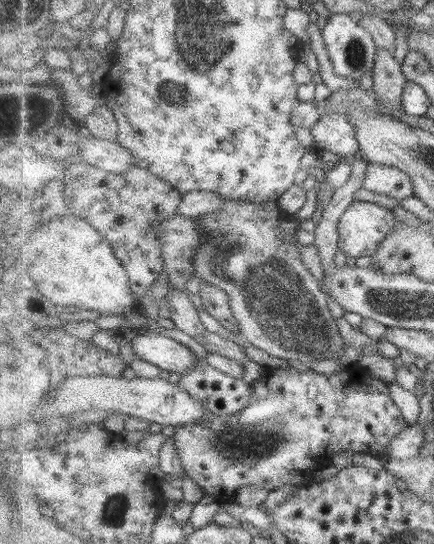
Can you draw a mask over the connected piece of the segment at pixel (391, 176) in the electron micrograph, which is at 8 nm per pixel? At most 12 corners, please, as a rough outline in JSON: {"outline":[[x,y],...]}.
{"outline":[[369,163],[362,188],[397,200],[415,195],[410,175]]}

